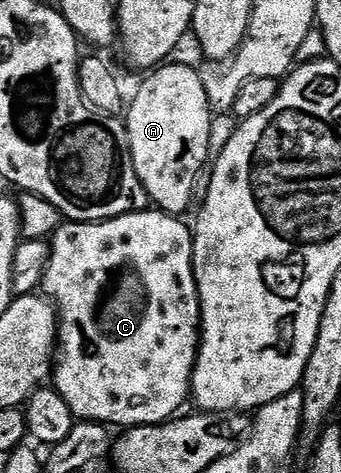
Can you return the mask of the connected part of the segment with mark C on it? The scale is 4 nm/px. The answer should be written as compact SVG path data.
M137 211L135 213L127 213L121 217L112 217L108 221L68 221L61 224L60 228L52 234L50 244L52 246L52 254L48 260L48 265L44 268L44 281L42 284L42 293L47 300L56 306L58 314L58 352L54 357L54 388L57 393L62 395L62 399L70 407L73 417L81 421L98 421L101 425L109 427L131 427L134 425L162 425L165 421L171 421L181 412L180 409L184 405L184 400L189 400L192 391L192 372L196 366L196 353L200 350L200 292L196 286L196 276L194 275L194 267L192 266L192 229L184 226L179 216L162 213L159 211Z

